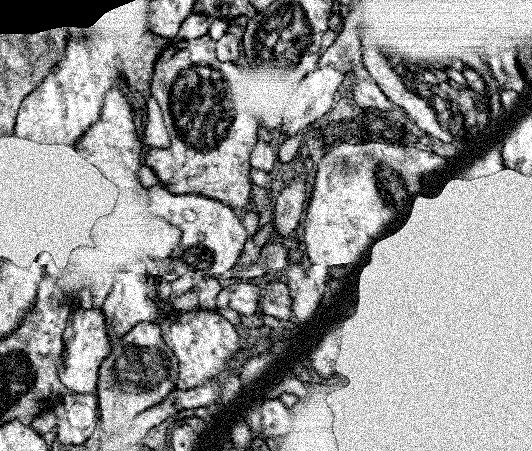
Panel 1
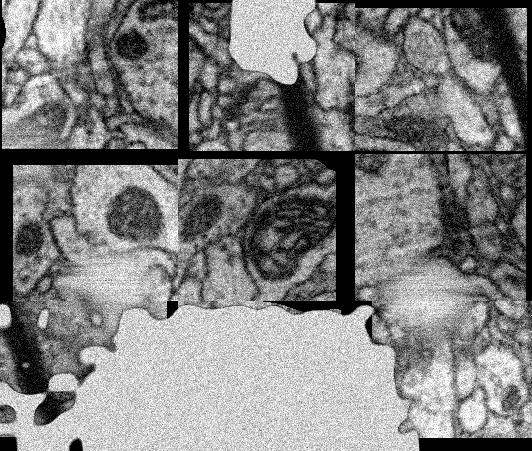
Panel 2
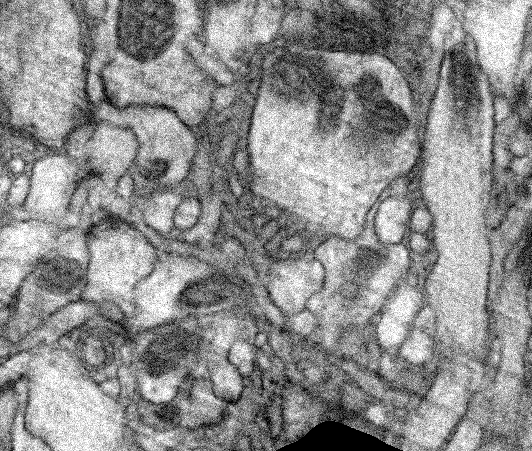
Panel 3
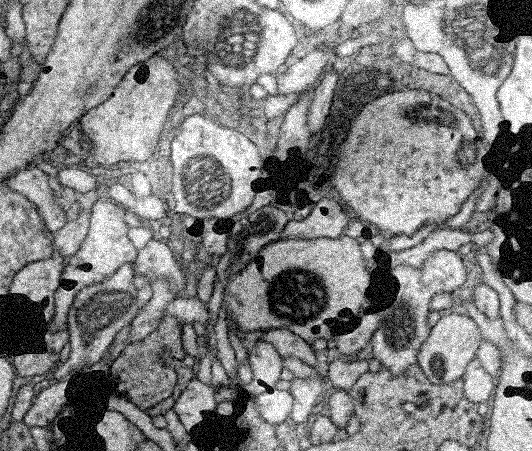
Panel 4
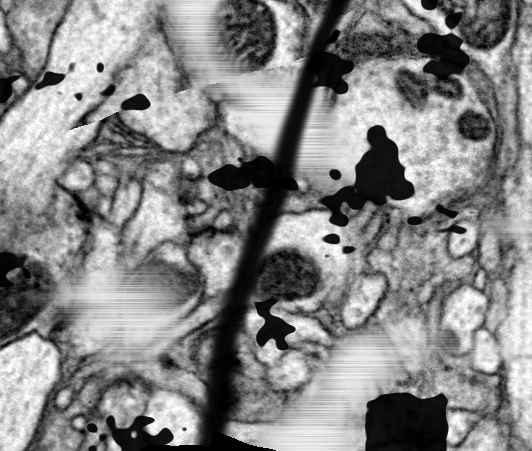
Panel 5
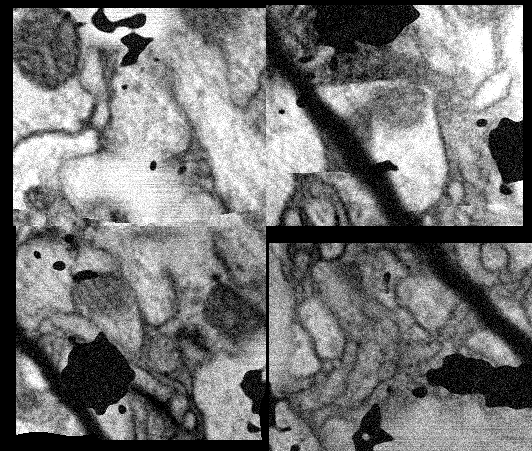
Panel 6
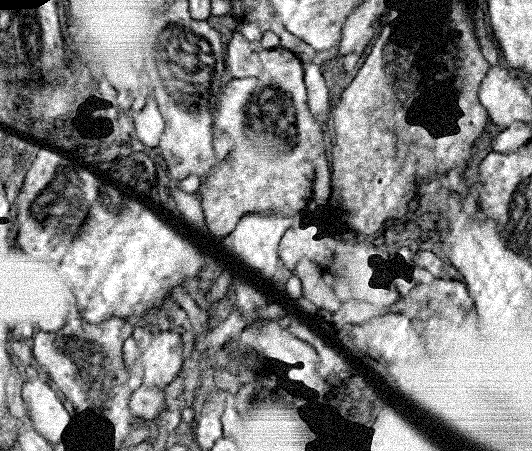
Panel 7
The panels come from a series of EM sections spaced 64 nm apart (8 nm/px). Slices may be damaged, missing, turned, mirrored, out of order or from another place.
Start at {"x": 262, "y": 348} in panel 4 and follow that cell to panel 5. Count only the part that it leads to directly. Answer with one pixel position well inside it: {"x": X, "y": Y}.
{"x": 269, "y": 349}

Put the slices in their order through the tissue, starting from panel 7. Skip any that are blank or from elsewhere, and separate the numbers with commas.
7, 3, 6, 1, 5, 2, 4

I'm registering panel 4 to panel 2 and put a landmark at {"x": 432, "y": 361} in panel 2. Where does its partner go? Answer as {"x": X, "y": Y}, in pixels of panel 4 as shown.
{"x": 520, "y": 337}

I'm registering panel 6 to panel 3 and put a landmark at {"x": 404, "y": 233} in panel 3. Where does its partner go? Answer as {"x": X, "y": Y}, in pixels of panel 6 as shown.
{"x": 316, "y": 248}

